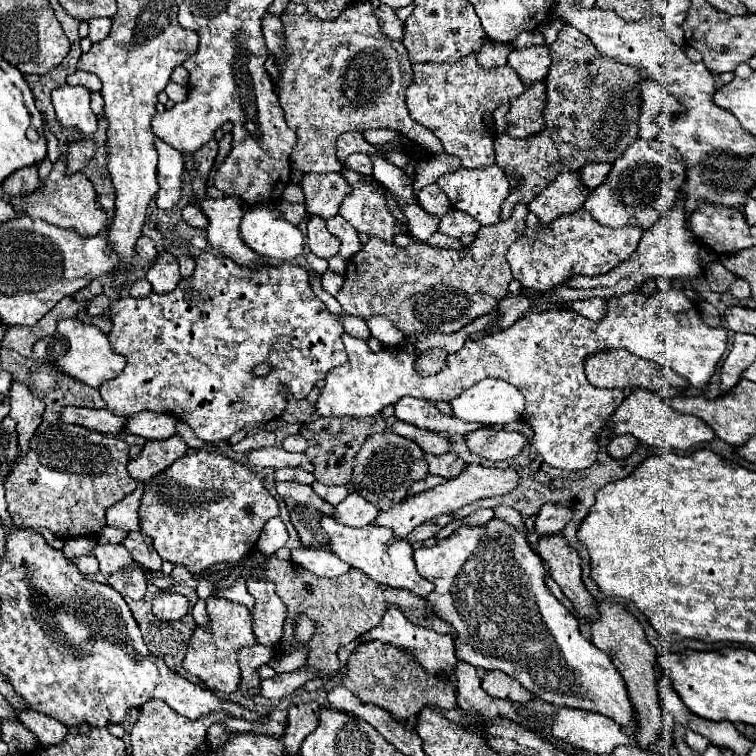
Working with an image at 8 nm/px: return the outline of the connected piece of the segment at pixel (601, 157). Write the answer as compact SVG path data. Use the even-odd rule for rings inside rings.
M571 25L559 31L549 51L551 67L545 79L547 105L543 109L545 129L525 139L495 137L495 165L499 165L509 179L519 177L519 183L511 187L509 197L501 205L503 219L511 215L517 203L531 203L557 175L579 171L587 163L613 163L637 139L639 71L603 57L589 37Z

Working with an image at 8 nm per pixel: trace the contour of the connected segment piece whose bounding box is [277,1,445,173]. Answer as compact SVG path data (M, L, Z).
M369 1L353 3L353 7L347 7L335 21L323 21L311 13L283 13L281 21L285 25L289 59L283 65L279 65L281 81L277 95L285 111L287 125L299 137L297 147L291 153L291 165L295 169L299 169L301 173L339 173L343 165L336 156L335 142L345 131L395 129L411 141L415 141L417 145L425 147L433 155L445 153L443 143L427 127L409 117L405 105L405 91L413 83L413 71L407 59L407 51L399 41L393 41L381 33Z

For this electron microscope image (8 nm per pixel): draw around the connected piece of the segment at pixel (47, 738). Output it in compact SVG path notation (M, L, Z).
M17 711L17 715L19 715L19 721L35 734L40 745L59 745L65 741L69 733L67 725L39 711L29 711L29 713Z

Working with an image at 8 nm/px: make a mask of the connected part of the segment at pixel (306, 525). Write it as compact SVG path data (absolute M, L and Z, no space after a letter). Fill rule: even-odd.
M295 481L289 483L275 483L279 497L287 503L291 513L291 523L299 531L301 543L307 547L321 547L325 545L325 535L319 529L319 517L333 515L333 507L325 503L319 495L313 493L309 485L301 485ZM317 533L317 535L315 535Z

